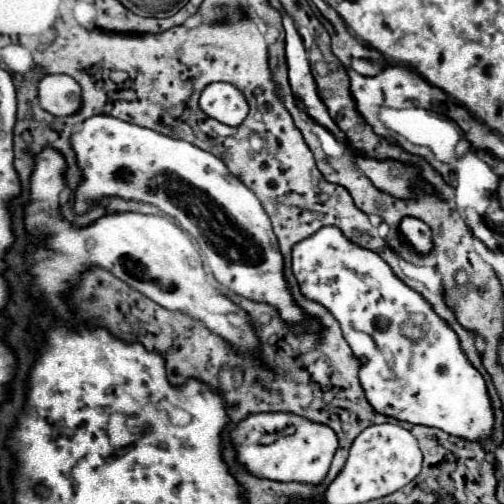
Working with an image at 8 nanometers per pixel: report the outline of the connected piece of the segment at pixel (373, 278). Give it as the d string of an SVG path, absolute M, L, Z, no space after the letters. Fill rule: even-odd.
M331 225L321 227L311 239L303 239L301 243L297 243L293 247L293 257L293 273L301 285L301 293L325 305L341 323L343 337L351 345L355 357L367 359L359 371L359 379L375 411L415 425L437 427L467 441L491 439L495 415L483 375L469 363L465 351L461 349L457 333L447 325L447 321L443 321L419 293L407 287L391 271L383 257L379 257L379 253L355 245L341 233L339 227Z

